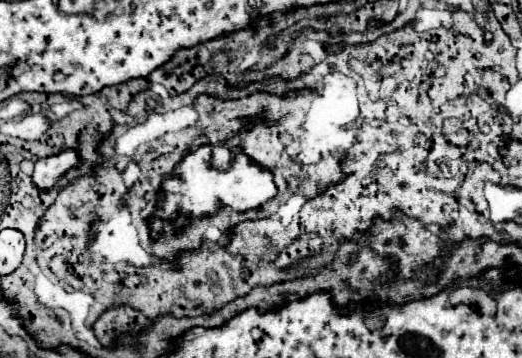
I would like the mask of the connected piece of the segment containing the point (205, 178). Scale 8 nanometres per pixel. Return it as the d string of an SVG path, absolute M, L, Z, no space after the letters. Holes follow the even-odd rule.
M199 147L195 153L189 153L175 167L177 179L167 179L165 181L165 183L171 183L169 185L171 193L183 195L183 211L185 213L193 213L193 215L201 215L205 211L211 213L221 205L231 205L235 211L245 211L245 209L255 209L263 201L275 197L277 189L275 189L271 171L263 171L259 165L255 165L245 155L241 155L241 151L237 151L235 161L231 163L231 167L225 173L223 171L213 171L209 167L209 161L211 161L211 147ZM251 179L255 179L255 197L229 197L229 195L235 195L235 193L241 193L243 189L247 189Z

